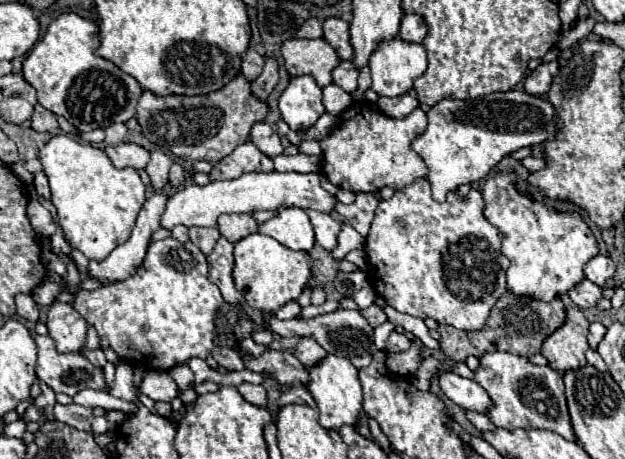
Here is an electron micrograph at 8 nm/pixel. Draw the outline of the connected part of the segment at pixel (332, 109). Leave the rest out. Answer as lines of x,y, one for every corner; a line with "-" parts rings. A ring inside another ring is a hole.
336,84
324,88
324,108
332,116
340,116
352,104
352,96

